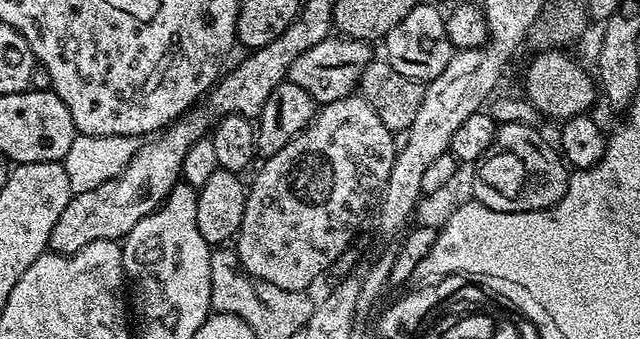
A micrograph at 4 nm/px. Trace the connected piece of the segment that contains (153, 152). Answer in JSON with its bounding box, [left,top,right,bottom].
[49,111,207,255]

